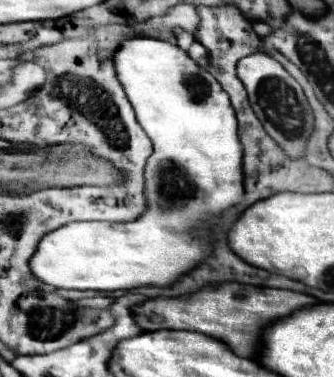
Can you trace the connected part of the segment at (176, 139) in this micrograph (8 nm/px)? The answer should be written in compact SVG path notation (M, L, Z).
M136 36L136 38L122 40L118 50L112 54L112 64L114 64L114 70L116 70L116 78L122 84L124 94L126 94L128 102L132 104L132 108L136 112L136 120L140 122L140 126L144 128L144 132L148 134L148 138L154 144L154 154L148 158L146 174L144 174L146 176L148 210L138 220L124 222L124 224L112 224L112 222L70 222L66 226L60 226L56 230L50 230L48 234L44 234L42 240L38 242L38 248L36 248L34 256L30 258L30 272L42 284L48 284L48 286L60 288L60 290L98 290L98 292L108 292L108 290L130 290L130 288L138 288L138 286L152 286L152 284L154 286L170 286L184 272L192 270L208 252L206 240L192 238L188 234L188 230L190 228L198 228L204 218L222 212L226 206L234 204L242 196L242 148L240 148L240 142L238 142L238 136L236 136L236 116L234 116L234 108L230 106L228 94L222 90L222 86L216 82L216 78L210 72L206 72L196 60L192 60L180 46L164 42L164 40L158 40L158 38L148 38L148 36Z

